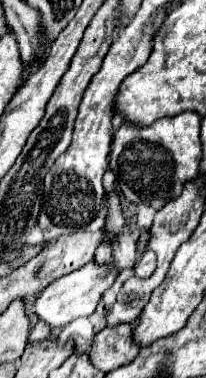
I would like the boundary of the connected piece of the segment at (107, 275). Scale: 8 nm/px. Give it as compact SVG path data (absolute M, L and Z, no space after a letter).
M90 261L88 265L52 281L42 293L40 297L36 299L34 303L34 311L36 315L46 321L50 327L64 327L68 325L70 321L78 319L78 317L84 317L84 315L92 315L98 301L102 299L104 291L110 289L114 285L118 277L118 269L116 265L110 261L110 263L96 263L96 261Z

